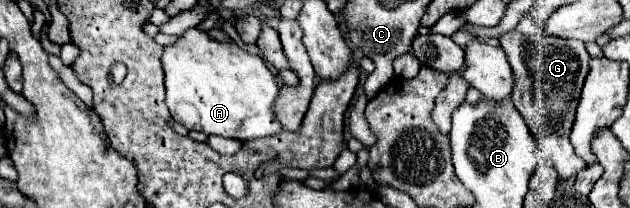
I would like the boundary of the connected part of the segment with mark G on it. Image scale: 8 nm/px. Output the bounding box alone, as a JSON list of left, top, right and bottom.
[500,33,590,183]

